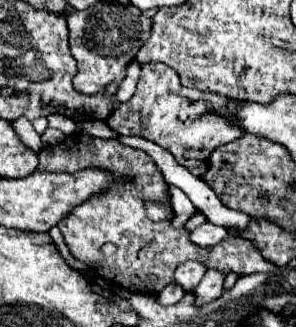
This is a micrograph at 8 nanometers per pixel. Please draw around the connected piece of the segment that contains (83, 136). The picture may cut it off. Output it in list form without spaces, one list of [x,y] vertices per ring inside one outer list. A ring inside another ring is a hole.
[[[73,133],[67,135],[59,145],[45,147],[39,151],[39,171],[79,171],[87,167],[109,169],[115,183],[107,193],[95,195],[75,207],[65,219],[59,221],[57,227],[61,229],[71,253],[107,281],[123,285],[133,293],[159,293],[165,285],[173,281],[175,267],[189,259],[201,261],[205,267],[213,267],[223,273],[233,271],[237,275],[267,273],[271,269],[277,269],[275,265],[269,265],[269,261],[265,261],[261,253],[253,247],[253,243],[247,239],[237,241],[239,237],[229,237],[231,241],[227,239],[225,243],[217,243],[213,247],[197,247],[191,245],[189,231],[171,227],[171,221],[147,221],[143,201],[165,201],[169,199],[169,191],[159,167],[147,153],[139,149],[121,145],[119,141],[111,139],[89,139],[87,133]],[[121,181],[127,181],[127,185],[123,185]],[[105,245],[113,245],[115,251],[107,255],[103,251]]]

